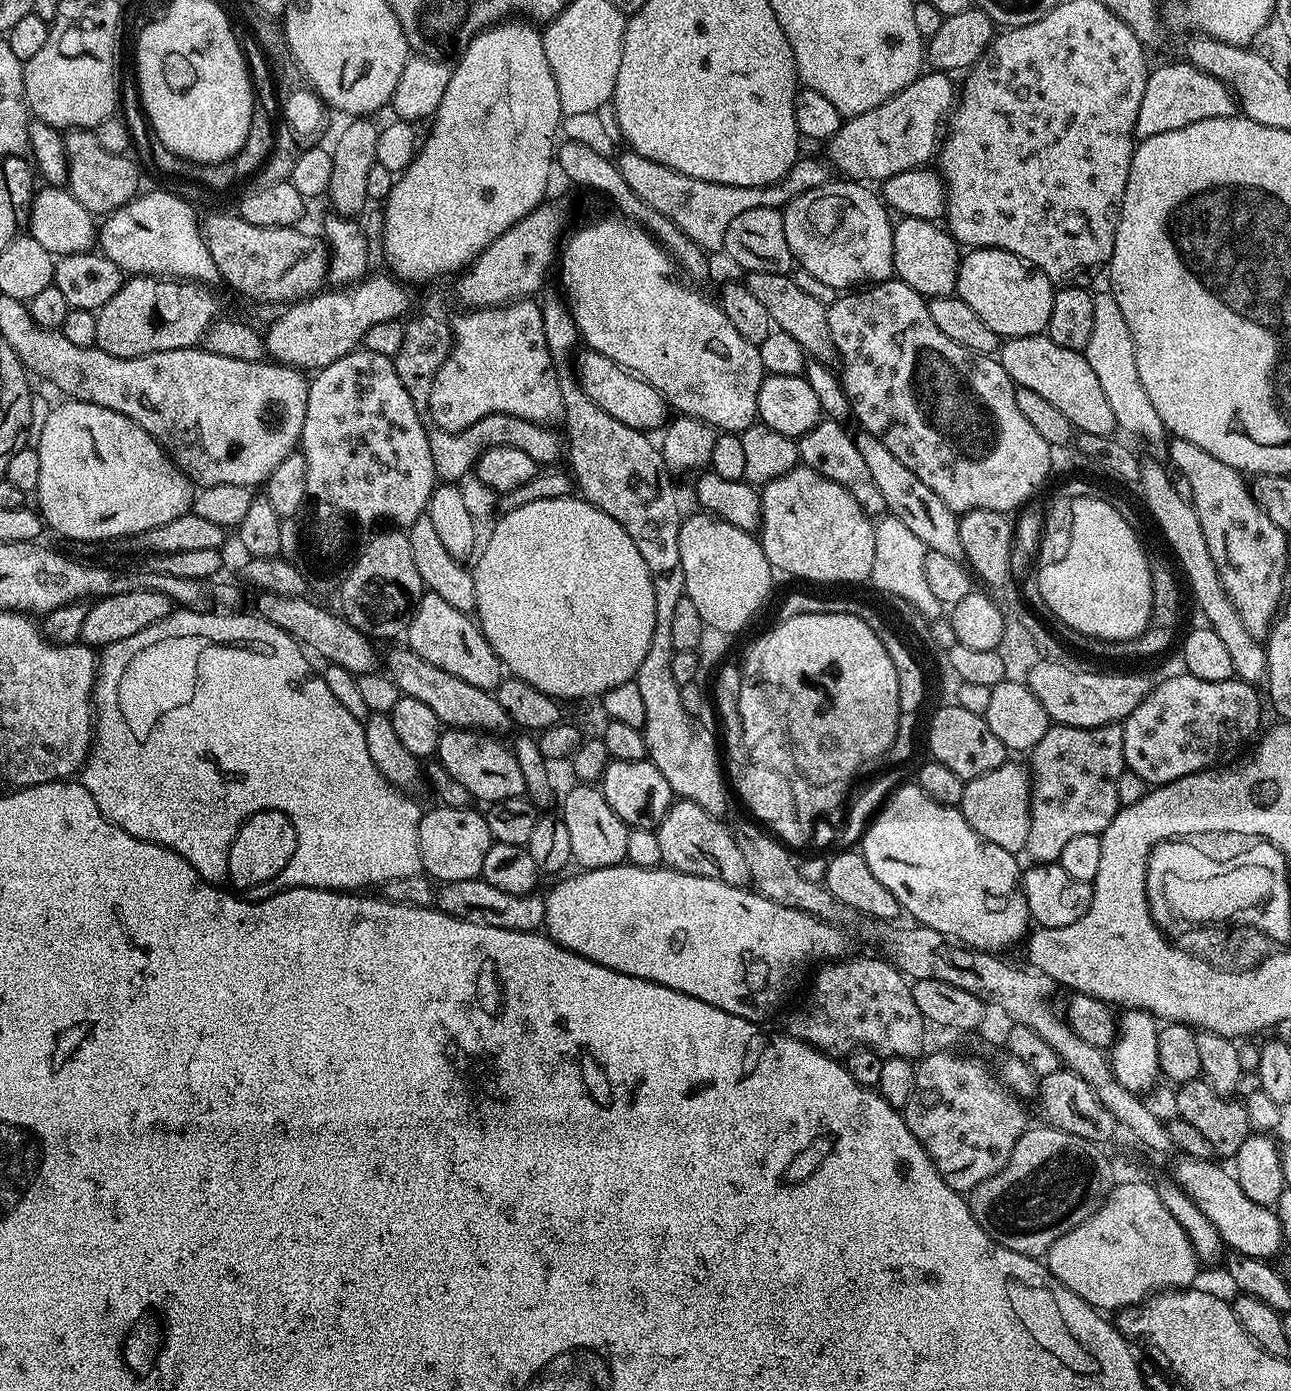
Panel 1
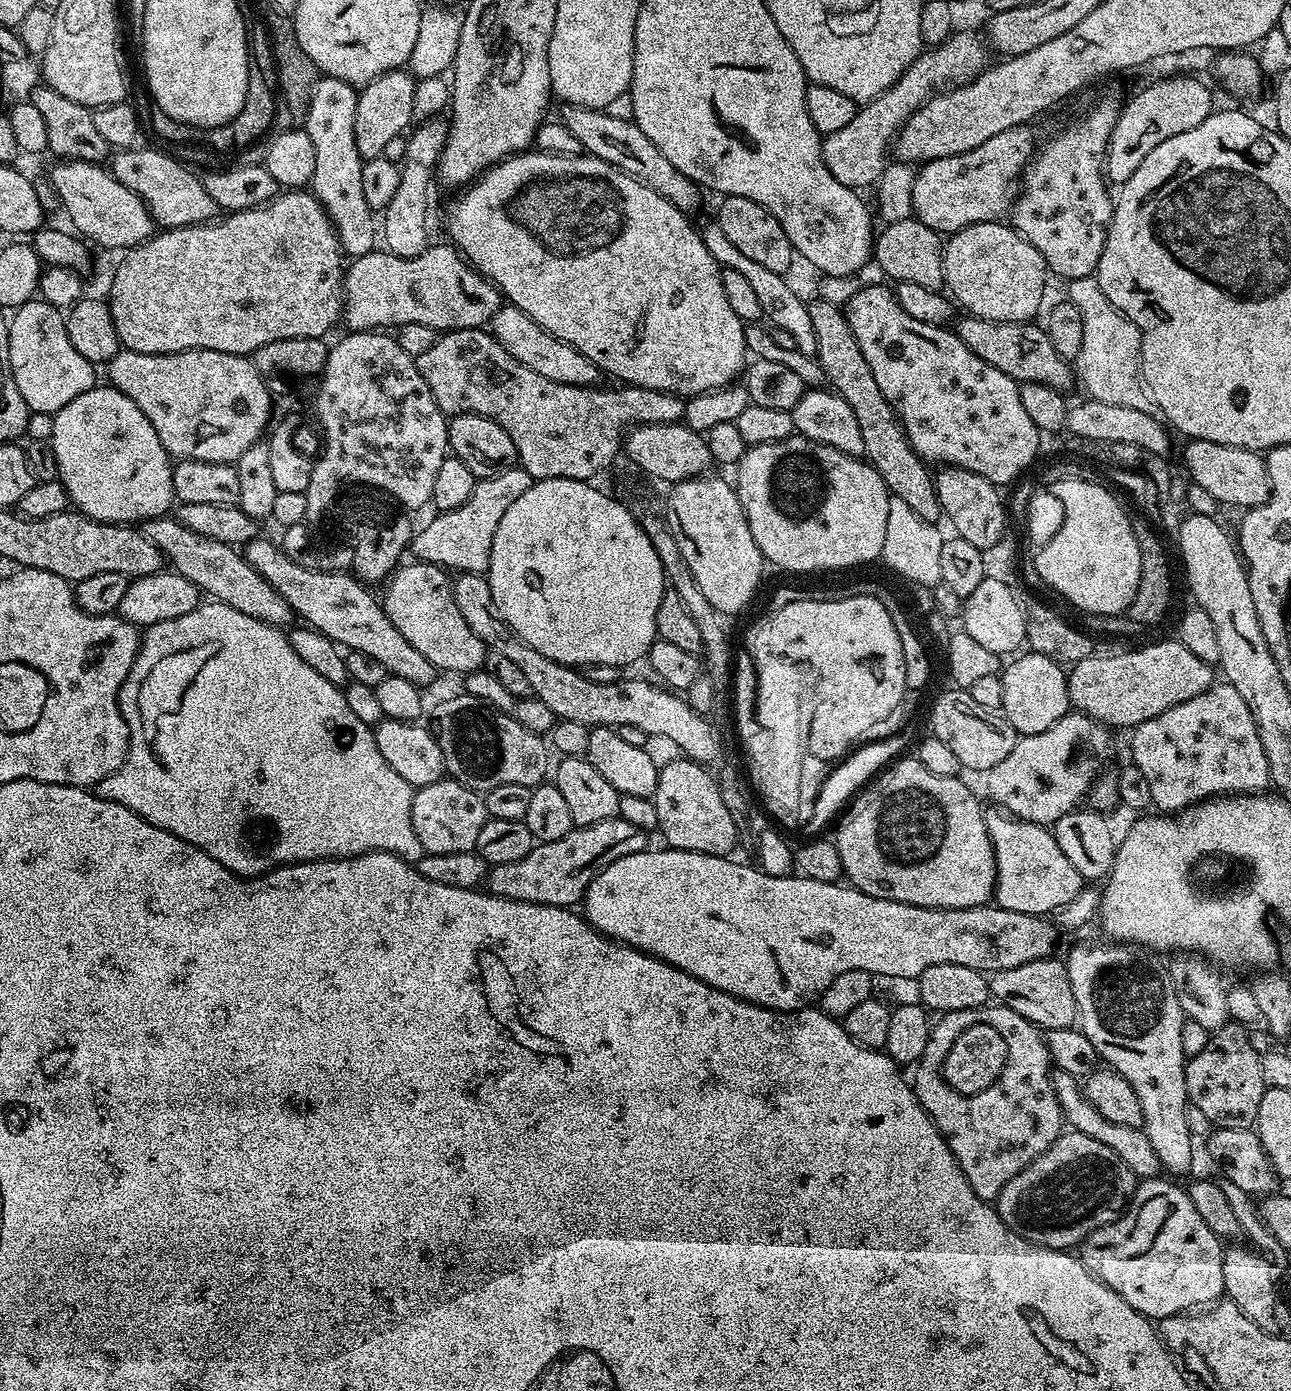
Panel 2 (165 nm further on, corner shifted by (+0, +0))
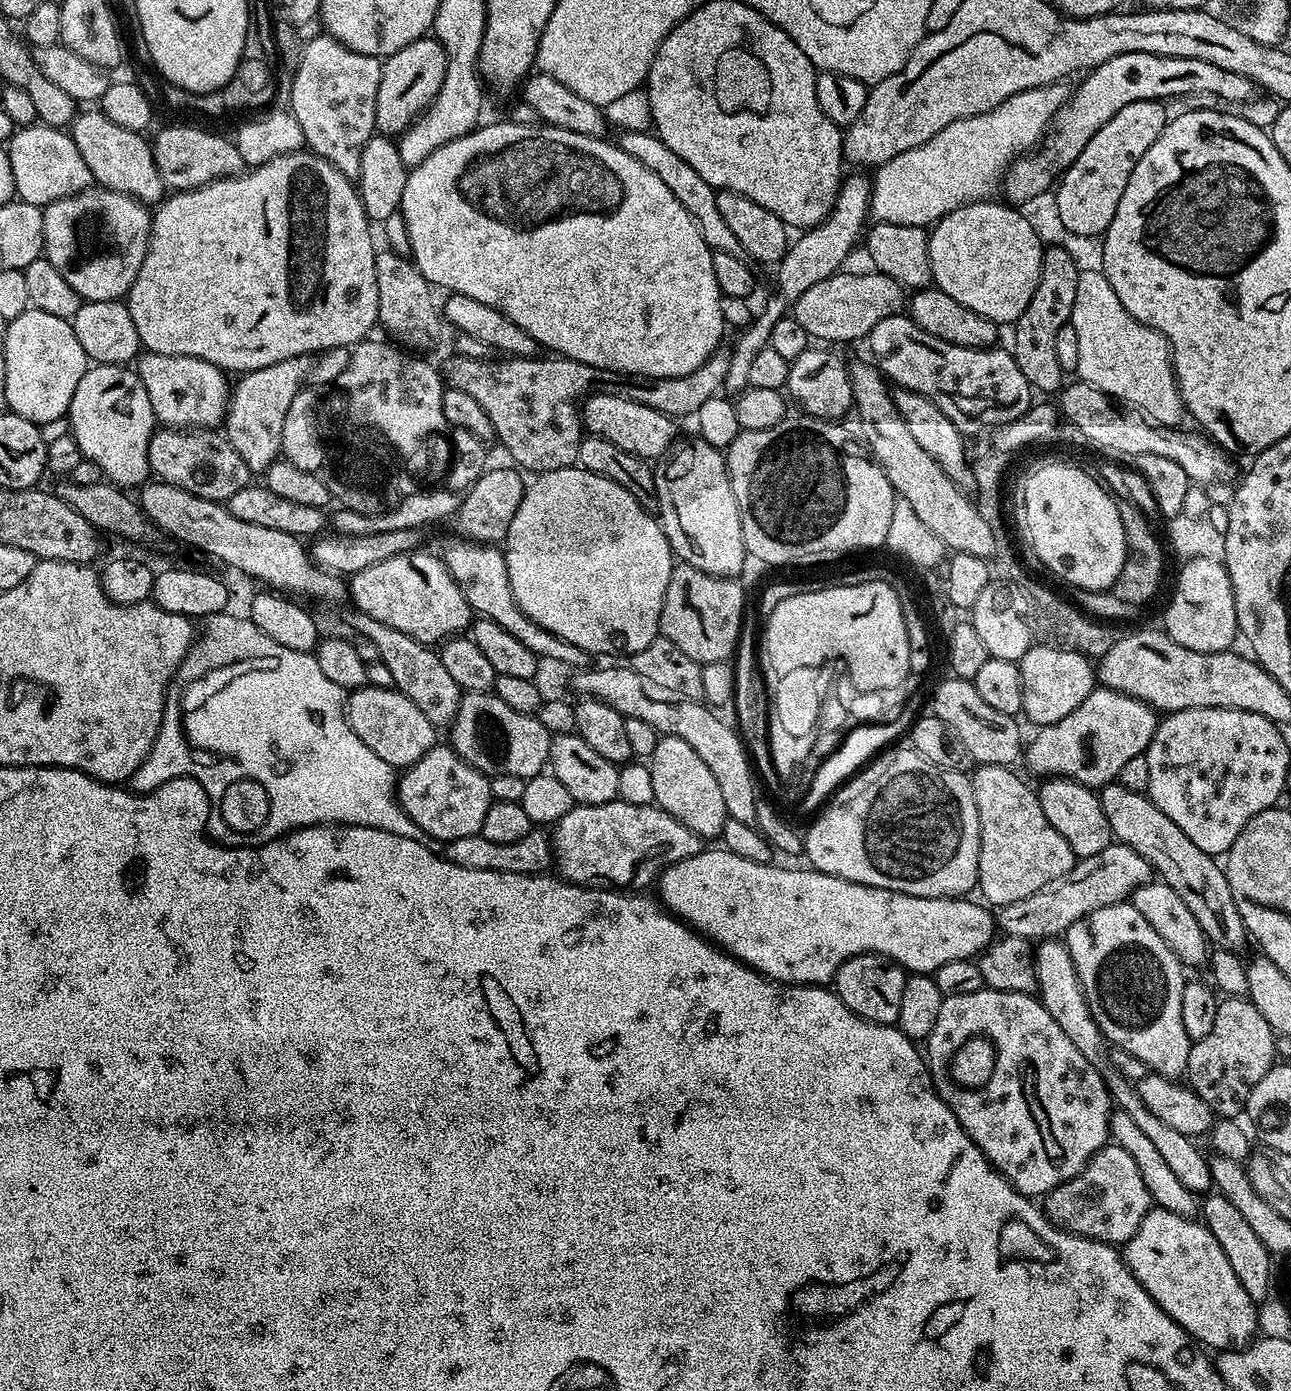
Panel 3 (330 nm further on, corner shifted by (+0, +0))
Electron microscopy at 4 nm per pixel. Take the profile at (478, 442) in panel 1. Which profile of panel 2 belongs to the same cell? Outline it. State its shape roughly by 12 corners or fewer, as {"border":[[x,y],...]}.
{"border":[[484,328],[416,365],[445,417],[498,422],[533,481],[591,481],[684,400],[534,374]]}

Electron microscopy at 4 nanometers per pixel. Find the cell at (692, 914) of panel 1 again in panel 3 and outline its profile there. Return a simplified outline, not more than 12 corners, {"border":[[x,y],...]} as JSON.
{"border":[[723,846],[658,900],[779,984],[842,962],[908,974],[979,957],[972,898],[922,898]]}

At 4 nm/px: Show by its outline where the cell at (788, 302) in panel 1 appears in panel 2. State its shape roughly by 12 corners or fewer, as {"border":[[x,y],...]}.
{"border":[[808,304],[815,358],[858,418],[867,463],[918,518],[939,521],[910,446],[841,305]]}

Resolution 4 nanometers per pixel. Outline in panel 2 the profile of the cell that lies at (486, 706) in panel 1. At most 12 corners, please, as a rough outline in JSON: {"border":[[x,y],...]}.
{"border":[[275,543],[245,558],[341,649],[425,686],[438,669],[414,650],[355,575],[310,570]]}

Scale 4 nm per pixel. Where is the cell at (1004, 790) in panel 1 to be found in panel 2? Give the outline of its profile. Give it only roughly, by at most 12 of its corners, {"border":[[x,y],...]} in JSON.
{"border":[[1072,710],[986,774],[993,805],[1055,826],[1105,771],[1111,735]]}

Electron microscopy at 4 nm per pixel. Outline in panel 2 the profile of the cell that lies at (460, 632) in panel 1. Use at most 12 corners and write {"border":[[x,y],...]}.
{"border":[[404,562],[382,603],[394,630],[441,673],[489,654],[439,564]]}

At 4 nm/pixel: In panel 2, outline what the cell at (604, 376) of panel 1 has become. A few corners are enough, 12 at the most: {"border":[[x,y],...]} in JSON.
{"border":[[501,303],[492,337],[534,374],[570,386],[602,376],[590,358]]}

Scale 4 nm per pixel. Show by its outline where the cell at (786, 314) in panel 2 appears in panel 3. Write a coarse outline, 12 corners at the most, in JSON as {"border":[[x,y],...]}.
{"border":[[655,131],[620,132],[618,147],[658,174],[709,248],[744,256],[717,189]]}

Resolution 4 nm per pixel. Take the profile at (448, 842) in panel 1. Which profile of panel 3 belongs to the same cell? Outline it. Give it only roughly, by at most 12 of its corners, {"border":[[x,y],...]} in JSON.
{"border":[[450,746],[403,769],[396,799],[425,837],[477,835],[489,777]]}

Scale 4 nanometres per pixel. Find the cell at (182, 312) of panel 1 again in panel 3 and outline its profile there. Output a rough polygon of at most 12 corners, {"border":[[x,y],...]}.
{"border":[[311,150],[155,205],[141,345],[228,374],[379,321],[357,185]]}

